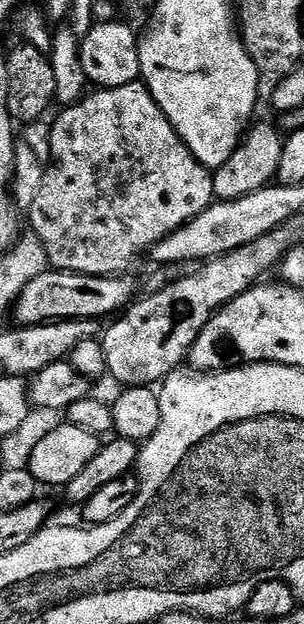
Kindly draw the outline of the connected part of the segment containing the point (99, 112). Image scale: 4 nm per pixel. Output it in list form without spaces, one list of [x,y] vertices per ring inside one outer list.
[[[143,82],[93,93],[67,105],[53,122],[48,136],[52,161],[47,161],[38,198],[26,216],[32,223],[31,235],[40,239],[55,271],[119,276],[127,273],[143,252],[145,255],[162,238],[212,205],[212,172],[197,162]]]

